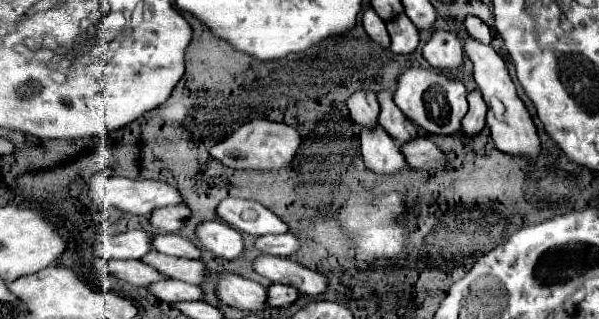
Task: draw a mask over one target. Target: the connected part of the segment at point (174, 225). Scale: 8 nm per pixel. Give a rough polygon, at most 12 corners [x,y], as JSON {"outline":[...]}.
{"outline":[[160,207],[150,213],[150,225],[160,233],[176,233],[184,227],[190,209]]}

